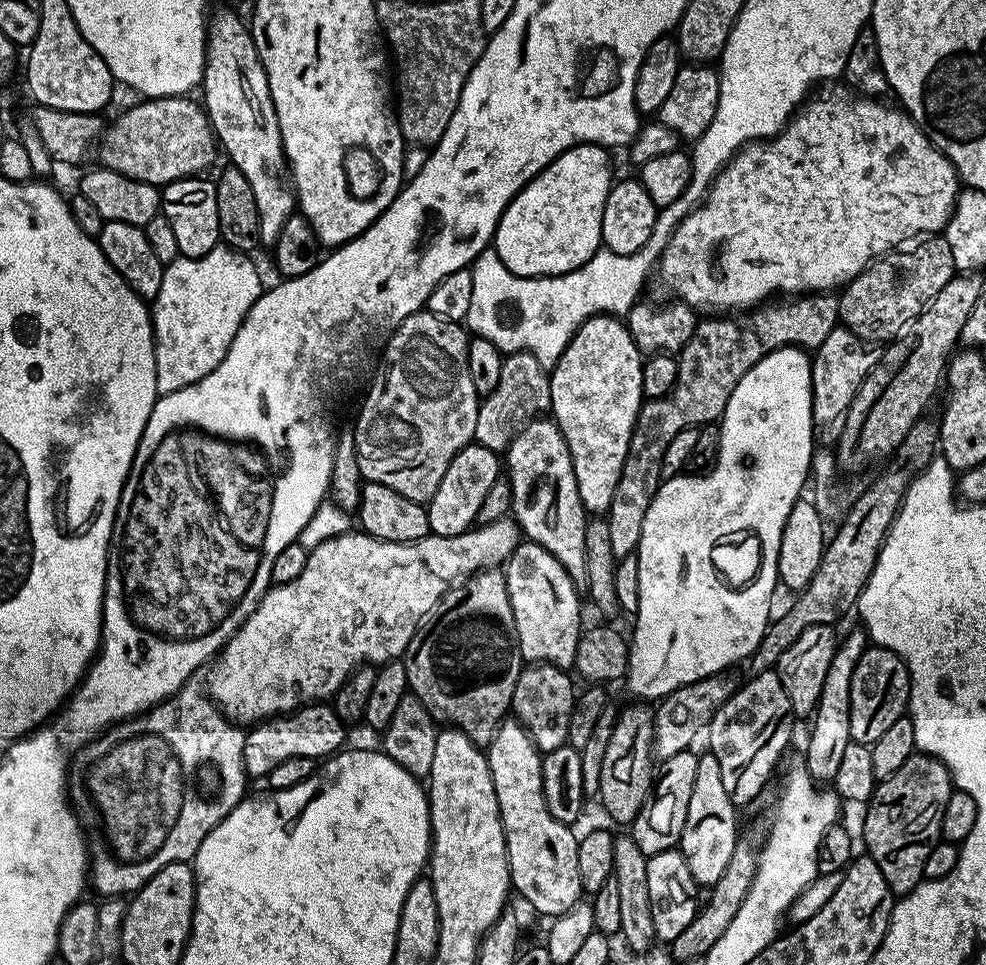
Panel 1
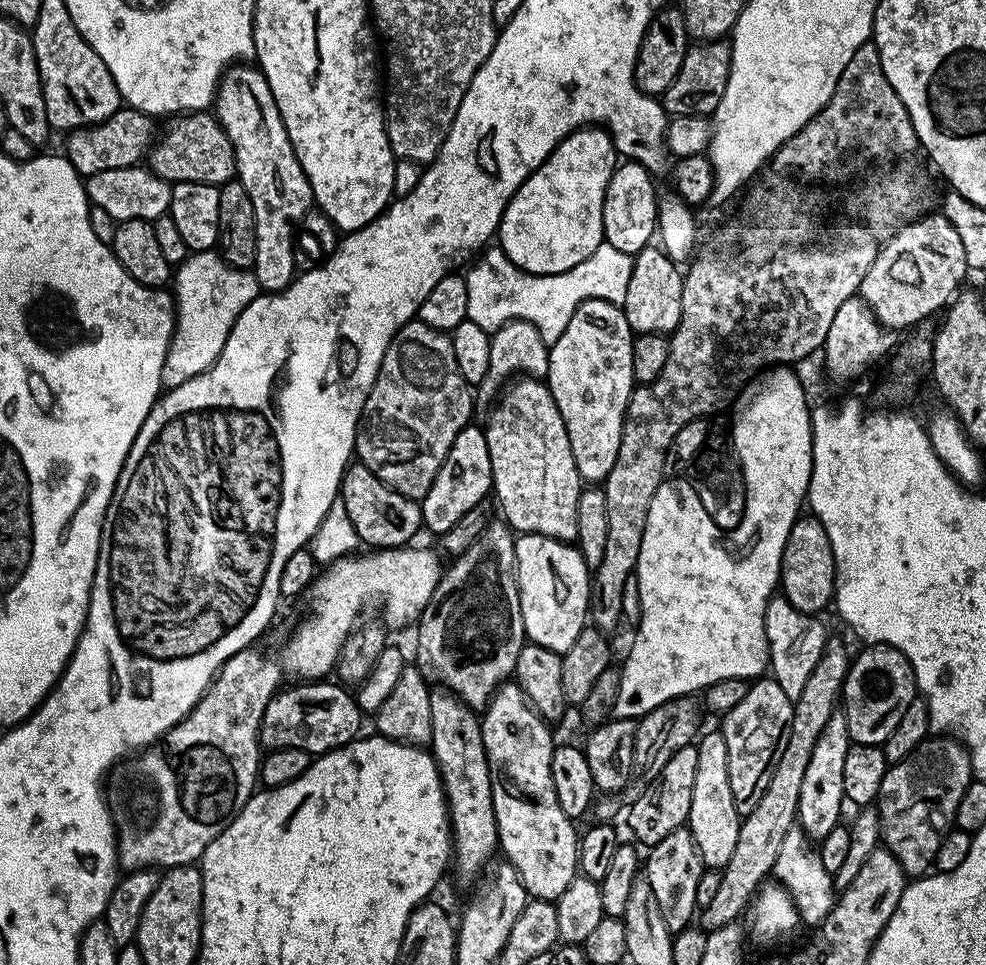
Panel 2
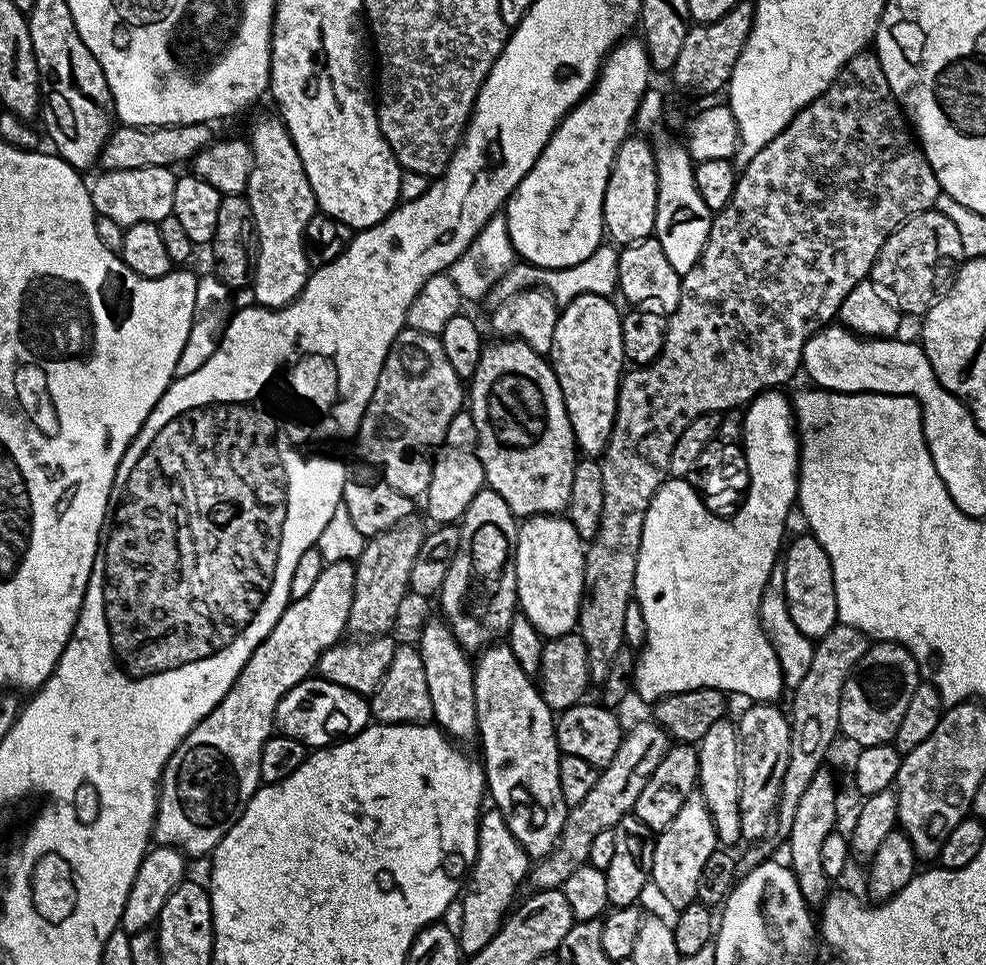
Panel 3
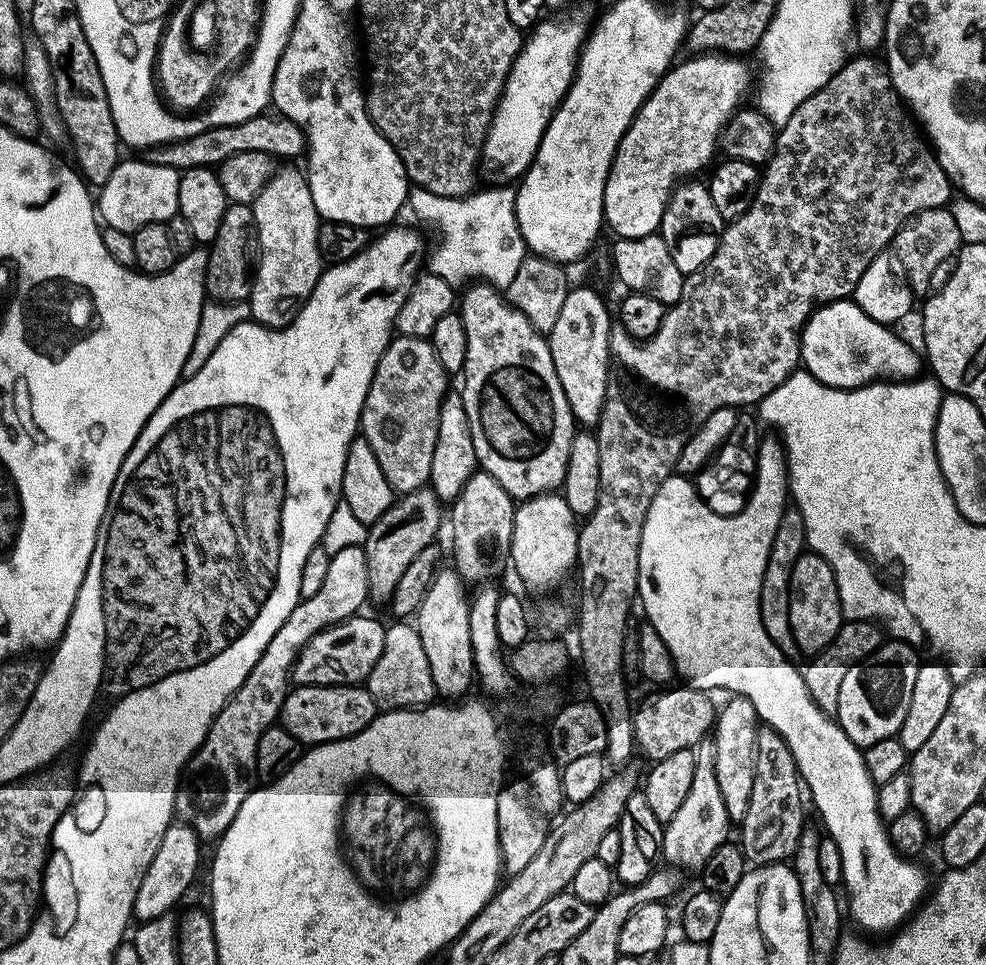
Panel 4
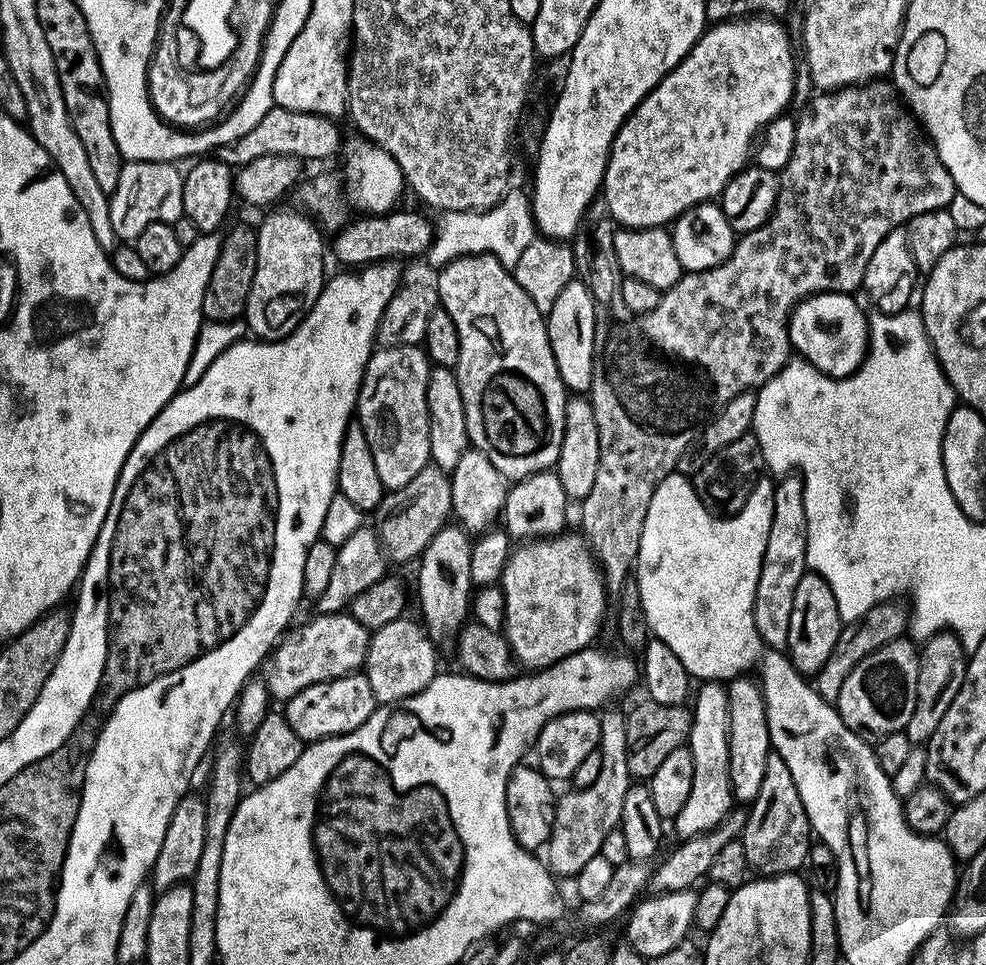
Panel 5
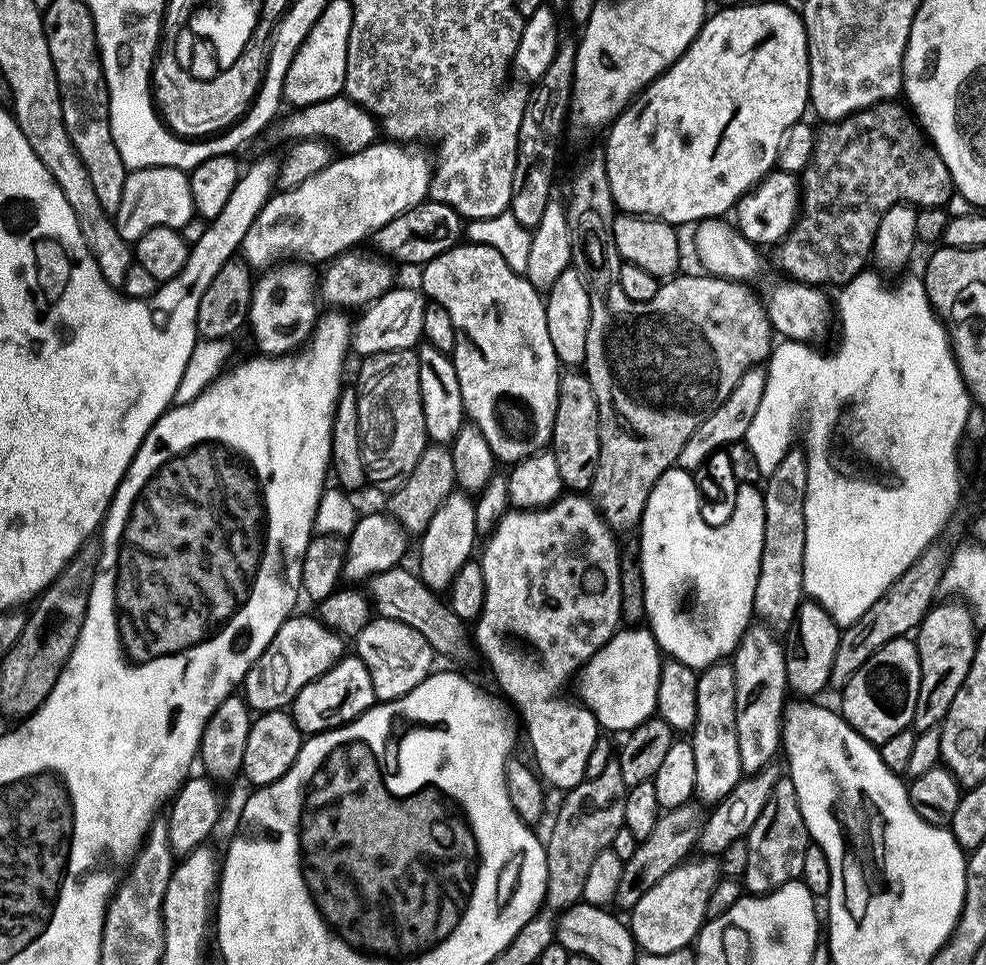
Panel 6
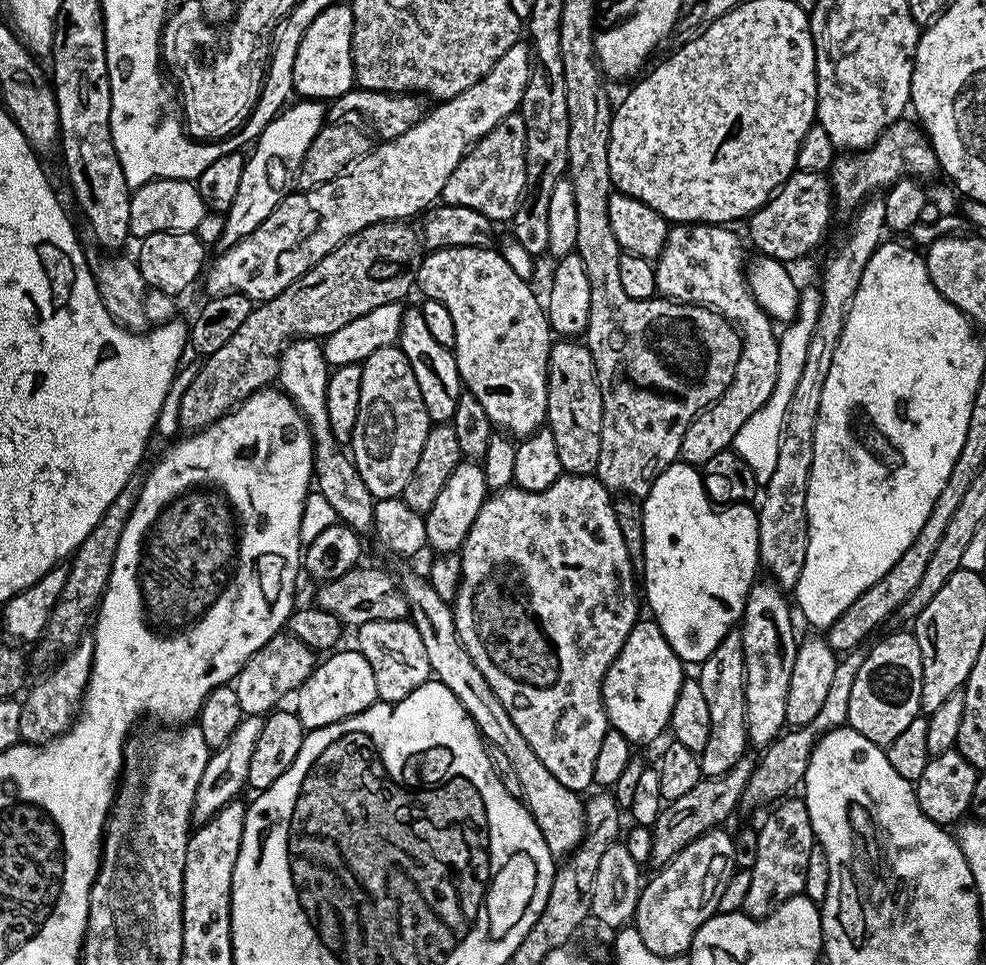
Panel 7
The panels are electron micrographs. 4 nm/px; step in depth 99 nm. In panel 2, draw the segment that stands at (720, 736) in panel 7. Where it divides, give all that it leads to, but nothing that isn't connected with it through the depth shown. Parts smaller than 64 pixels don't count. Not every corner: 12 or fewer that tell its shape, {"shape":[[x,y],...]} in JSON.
{"shape":[[687,827],[651,845],[647,887],[673,933],[698,908],[700,851]]}

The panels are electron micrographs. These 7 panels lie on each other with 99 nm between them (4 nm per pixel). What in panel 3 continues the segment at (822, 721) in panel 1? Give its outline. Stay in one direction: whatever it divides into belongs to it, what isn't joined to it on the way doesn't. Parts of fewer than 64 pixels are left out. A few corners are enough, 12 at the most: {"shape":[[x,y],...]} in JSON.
{"shape":[[831,767],[814,774],[786,838],[787,863],[810,906],[823,905],[826,834],[837,831]]}

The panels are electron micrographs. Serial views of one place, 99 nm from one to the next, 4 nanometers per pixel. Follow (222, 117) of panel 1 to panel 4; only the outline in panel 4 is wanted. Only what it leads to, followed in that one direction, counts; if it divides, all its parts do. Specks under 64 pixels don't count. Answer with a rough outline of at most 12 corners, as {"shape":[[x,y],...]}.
{"shape":[[280,166],[252,204],[252,320],[284,328],[322,271],[307,175]]}

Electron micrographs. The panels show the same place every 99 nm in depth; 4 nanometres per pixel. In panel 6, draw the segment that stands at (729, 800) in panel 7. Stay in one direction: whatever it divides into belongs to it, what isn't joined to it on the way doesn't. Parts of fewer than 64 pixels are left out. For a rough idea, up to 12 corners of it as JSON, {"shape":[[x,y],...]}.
{"shape":[[705,809],[661,811],[624,861],[615,907],[630,910],[699,845]]}

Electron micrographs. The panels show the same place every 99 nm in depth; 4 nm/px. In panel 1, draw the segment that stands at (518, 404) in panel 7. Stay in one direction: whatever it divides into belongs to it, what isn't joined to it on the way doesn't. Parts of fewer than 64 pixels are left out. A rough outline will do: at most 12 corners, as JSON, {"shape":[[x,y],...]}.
{"shape":[[533,418],[506,475],[521,533],[588,587],[586,526],[566,438]]}

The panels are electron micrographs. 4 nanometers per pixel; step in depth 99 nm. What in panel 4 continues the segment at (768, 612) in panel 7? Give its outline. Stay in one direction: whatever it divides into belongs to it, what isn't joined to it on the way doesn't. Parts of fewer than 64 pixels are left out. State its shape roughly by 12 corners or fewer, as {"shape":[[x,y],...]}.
{"shape":[[735,694],[710,733],[729,821],[754,790],[758,717]]}

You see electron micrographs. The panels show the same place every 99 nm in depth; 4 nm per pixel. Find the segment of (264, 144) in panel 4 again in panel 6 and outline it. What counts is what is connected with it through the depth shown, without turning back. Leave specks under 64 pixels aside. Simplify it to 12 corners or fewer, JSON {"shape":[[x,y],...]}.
{"shape":[[349,96],[292,108],[274,124],[287,142],[327,140],[344,154],[378,140]]}

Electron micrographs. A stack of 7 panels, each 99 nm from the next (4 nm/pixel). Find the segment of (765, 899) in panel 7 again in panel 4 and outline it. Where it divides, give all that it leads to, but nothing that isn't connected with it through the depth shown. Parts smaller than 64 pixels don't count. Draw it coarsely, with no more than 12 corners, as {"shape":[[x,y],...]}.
{"shape":[[756,733],[738,845],[749,865],[791,861],[806,827],[800,772]]}

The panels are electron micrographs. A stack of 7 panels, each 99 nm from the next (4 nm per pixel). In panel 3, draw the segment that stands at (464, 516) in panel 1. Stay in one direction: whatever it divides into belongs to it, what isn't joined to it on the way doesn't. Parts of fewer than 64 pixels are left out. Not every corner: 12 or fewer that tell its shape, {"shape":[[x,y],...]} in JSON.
{"shape":[[474,418],[450,422],[426,493],[436,526],[456,524],[485,487]]}

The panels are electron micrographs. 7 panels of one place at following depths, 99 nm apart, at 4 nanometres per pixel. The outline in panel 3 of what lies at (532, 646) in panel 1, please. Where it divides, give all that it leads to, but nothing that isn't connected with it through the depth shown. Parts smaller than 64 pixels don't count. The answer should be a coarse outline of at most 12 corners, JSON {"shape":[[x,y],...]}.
{"shape":[[564,514],[516,529],[516,603],[541,636],[577,627],[585,541]]}

